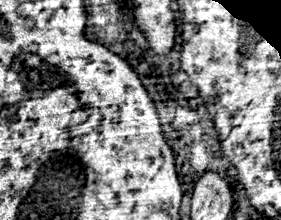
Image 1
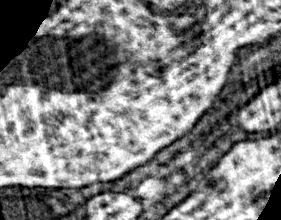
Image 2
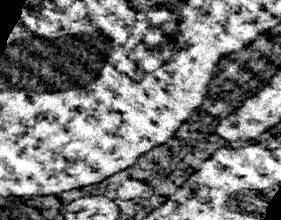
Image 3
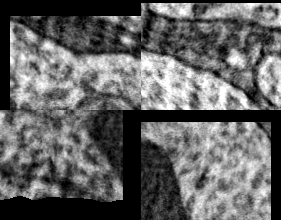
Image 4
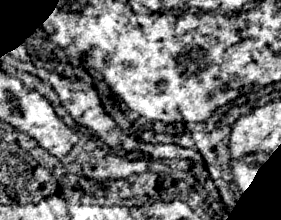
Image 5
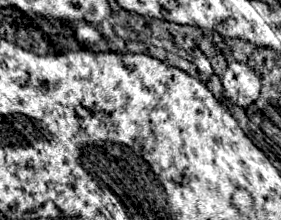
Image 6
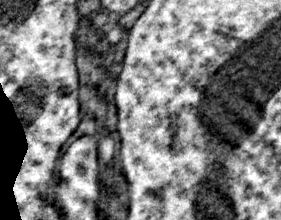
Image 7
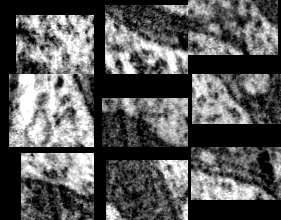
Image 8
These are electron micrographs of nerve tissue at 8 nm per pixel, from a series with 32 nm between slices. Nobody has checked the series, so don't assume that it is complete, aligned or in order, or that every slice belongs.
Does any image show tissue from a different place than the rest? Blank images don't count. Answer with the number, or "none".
5

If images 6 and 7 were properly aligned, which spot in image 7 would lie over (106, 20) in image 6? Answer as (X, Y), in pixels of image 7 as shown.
(92, 138)

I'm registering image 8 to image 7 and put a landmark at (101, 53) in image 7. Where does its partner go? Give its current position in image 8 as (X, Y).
(40, 209)

